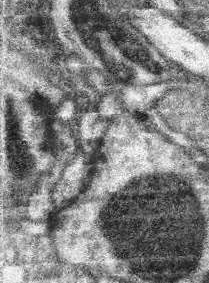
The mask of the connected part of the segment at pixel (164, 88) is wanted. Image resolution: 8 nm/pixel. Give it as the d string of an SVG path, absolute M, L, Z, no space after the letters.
M166 82L153 84L150 86L134 85L124 88L124 90L122 90L122 99L124 102L125 113L133 113L134 115L140 114L143 117L148 110L156 108L159 101L162 100L162 98L164 98L168 93L170 93L170 91L176 91L172 90L170 86L172 86L172 84L170 84L170 82Z

